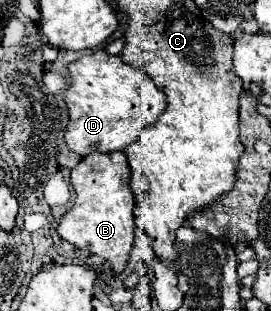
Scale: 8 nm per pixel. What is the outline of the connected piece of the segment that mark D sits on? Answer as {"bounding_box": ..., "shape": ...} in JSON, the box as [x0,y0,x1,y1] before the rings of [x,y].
{"bounding_box":[64,48,166,156],"shape":[[[104,48],[82,56],[68,66],[72,86],[64,100],[70,110],[70,126],[66,144],[80,156],[88,156],[96,146],[100,152],[124,150],[140,138],[140,132],[152,126],[166,108],[166,96],[156,88],[150,76],[132,64],[124,64],[120,56],[108,54]]]}

